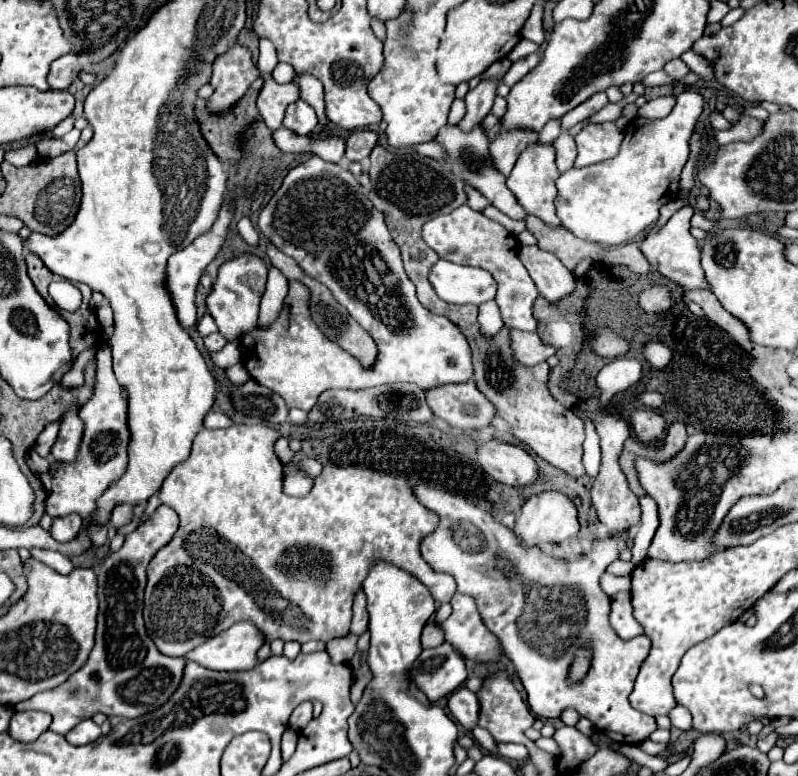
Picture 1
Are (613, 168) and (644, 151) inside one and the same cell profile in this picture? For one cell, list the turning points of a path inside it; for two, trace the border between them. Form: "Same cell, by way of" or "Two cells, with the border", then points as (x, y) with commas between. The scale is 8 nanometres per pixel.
Same cell, by way of (630, 164)

